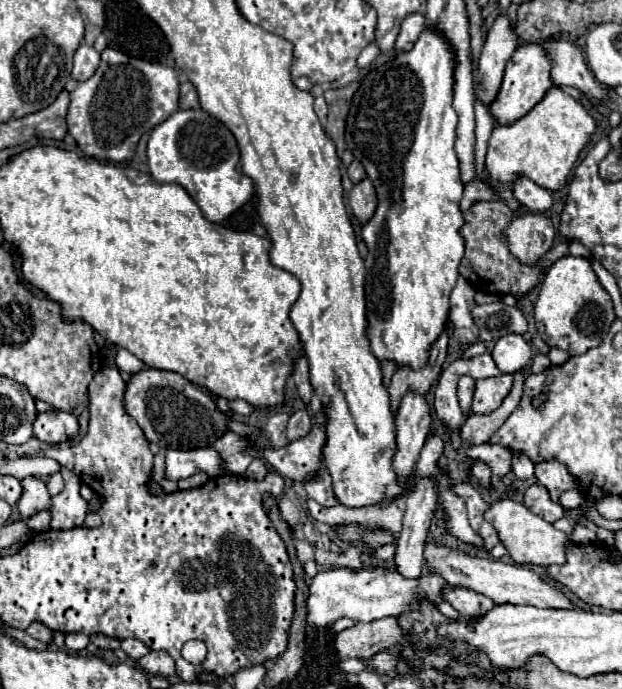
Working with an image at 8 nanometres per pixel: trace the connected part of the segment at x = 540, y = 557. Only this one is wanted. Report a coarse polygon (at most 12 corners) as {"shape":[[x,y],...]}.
{"shape":[[509,497],[485,511],[519,565],[563,565],[569,537]]}

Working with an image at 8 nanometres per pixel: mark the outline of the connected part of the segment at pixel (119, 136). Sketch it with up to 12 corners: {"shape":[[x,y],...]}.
{"shape":[[105,49],[71,93],[87,157],[129,163],[179,107],[175,69]]}

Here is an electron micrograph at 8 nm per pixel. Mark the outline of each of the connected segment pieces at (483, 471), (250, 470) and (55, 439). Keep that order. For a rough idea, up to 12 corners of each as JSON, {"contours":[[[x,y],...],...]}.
{"contours":[[[477,461],[471,467],[471,477],[479,485],[489,487],[491,469]],[[255,457],[245,471],[247,479],[261,481],[267,467],[261,458]],[[65,411],[39,413],[33,435],[49,445],[75,437],[79,421]]]}

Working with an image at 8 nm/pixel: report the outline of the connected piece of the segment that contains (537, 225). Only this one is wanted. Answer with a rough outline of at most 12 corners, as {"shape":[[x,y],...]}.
{"shape":[[521,213],[505,229],[509,251],[535,263],[555,239],[551,219]]}

